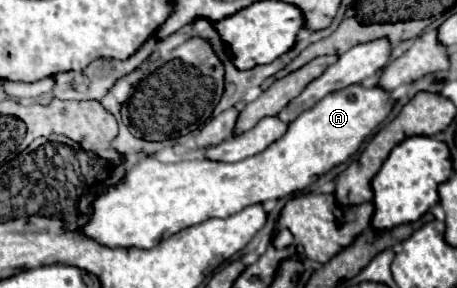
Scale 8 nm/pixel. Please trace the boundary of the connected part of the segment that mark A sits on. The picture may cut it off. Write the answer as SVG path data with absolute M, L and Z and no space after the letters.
M353 84L339 92L327 94L313 108L305 110L297 120L293 120L281 140L275 140L271 146L265 148L265 152L251 156L247 160L241 160L235 164L225 164L225 162L215 162L215 160L181 160L175 164L163 164L155 160L143 166L137 164L117 184L107 186L101 194L95 196L91 204L93 212L89 214L89 220L83 226L79 226L75 232L107 248L147 250L147 248L157 246L161 240L181 232L187 226L195 226L209 218L227 218L251 204L261 204L265 200L291 196L295 192L305 190L321 174L329 172L333 166L345 162L351 154L355 154L359 146L363 144L363 140L387 118L387 114L391 112L391 106L393 106L393 100L389 98L385 90L363 88L361 84Z

